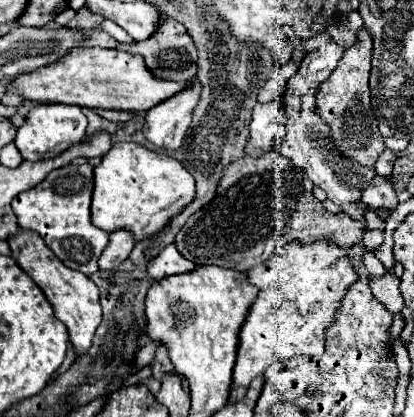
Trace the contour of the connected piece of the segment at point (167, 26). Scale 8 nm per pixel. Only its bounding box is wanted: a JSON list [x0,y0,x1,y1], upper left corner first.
[117,19,197,81]

